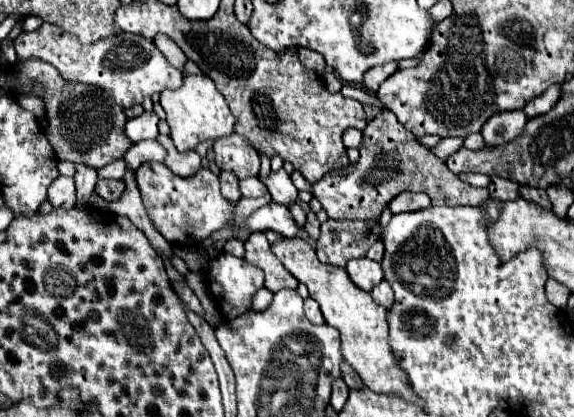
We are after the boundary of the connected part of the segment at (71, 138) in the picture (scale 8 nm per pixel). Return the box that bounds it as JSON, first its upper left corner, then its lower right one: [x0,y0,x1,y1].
[16,58,132,170]

